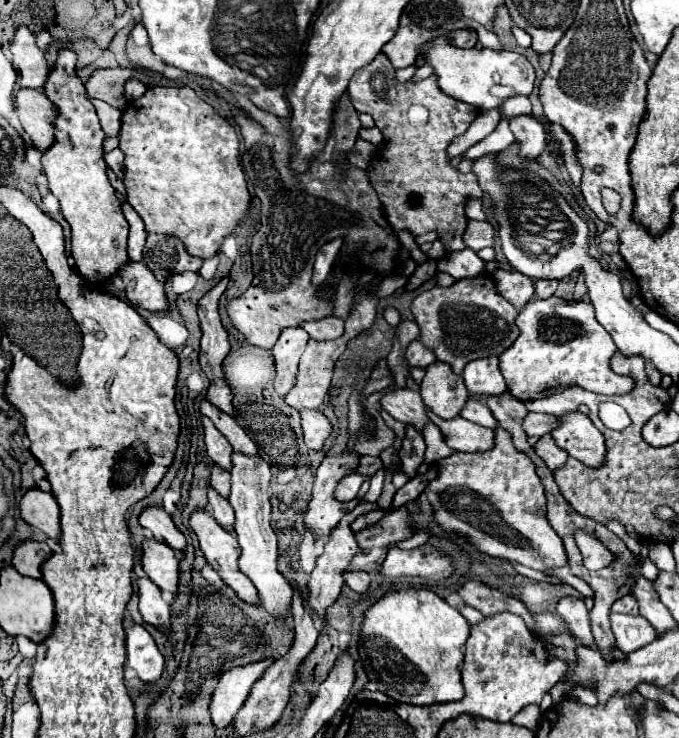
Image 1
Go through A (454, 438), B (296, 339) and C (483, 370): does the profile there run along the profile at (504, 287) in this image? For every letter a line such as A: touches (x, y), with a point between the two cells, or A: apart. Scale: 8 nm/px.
A: apart
B: apart
C: apart

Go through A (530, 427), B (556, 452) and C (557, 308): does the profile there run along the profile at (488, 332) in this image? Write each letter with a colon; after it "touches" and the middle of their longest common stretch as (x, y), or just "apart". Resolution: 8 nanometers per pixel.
A: apart
B: apart
C: touches (518, 335)

